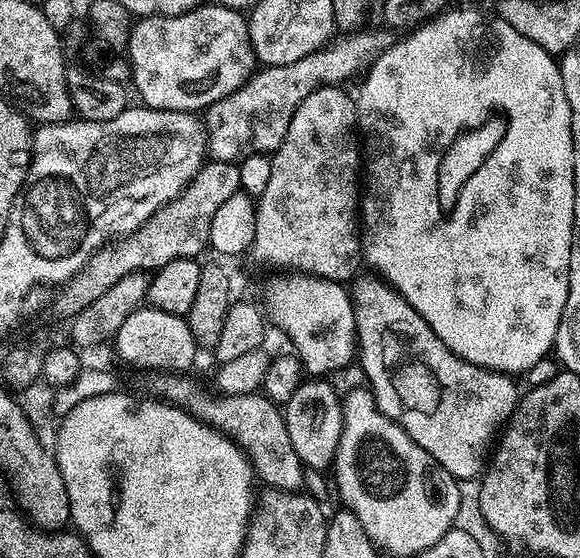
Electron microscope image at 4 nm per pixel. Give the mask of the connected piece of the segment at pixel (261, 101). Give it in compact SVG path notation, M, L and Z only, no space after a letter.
M362 26L355 32L337 34L330 39L328 44L307 54L307 58L299 58L299 62L287 62L287 66L265 66L254 71L239 90L227 94L227 98L219 98L207 110L207 135L209 138L208 155L214 160L231 160L240 162L246 160L251 154L272 154L283 142L287 134L287 126L291 126L291 118L295 118L295 110L311 94L320 88L332 88L344 85L344 80L352 76L360 77L368 72L370 66L379 62L391 46L395 46L399 36L396 31L388 26Z

